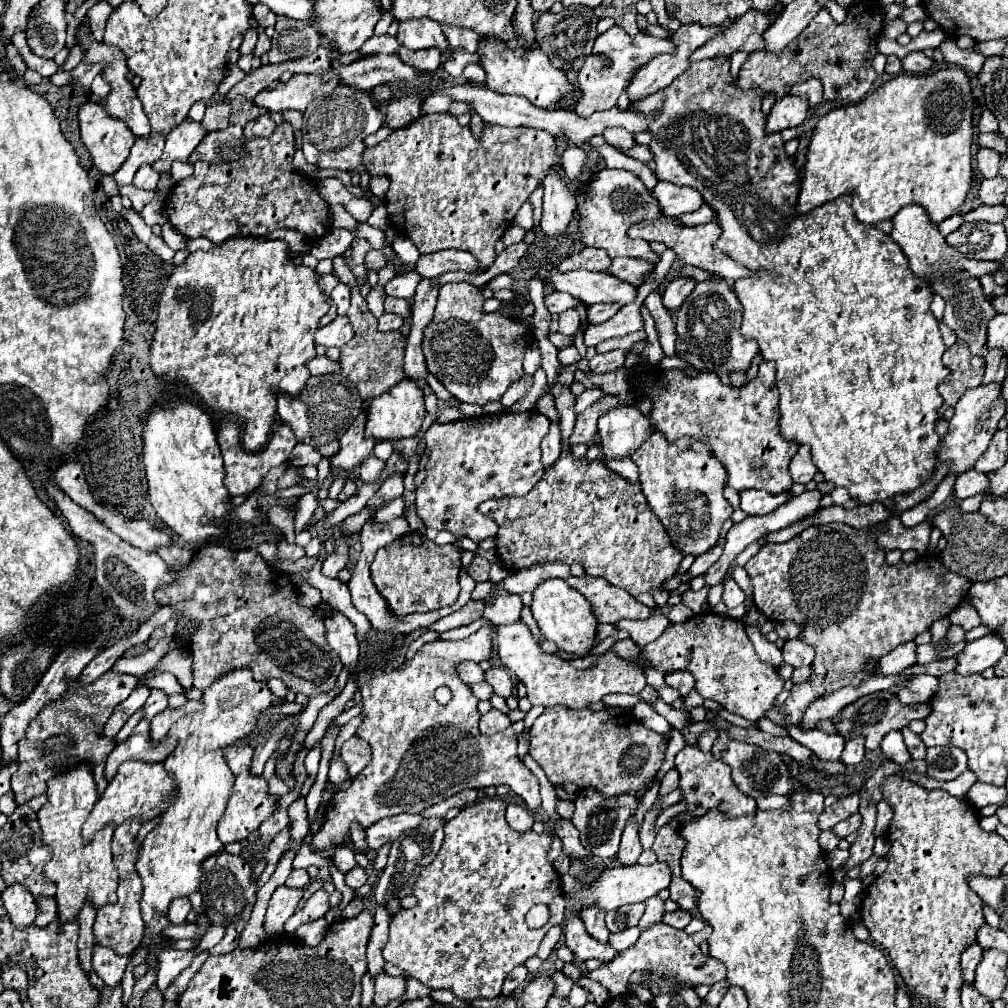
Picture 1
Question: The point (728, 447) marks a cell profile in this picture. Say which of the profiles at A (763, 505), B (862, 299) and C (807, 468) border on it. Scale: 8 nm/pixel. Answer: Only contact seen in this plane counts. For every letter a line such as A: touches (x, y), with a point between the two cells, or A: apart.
A: touches (763, 490)
B: touches (778, 404)
C: touches (788, 465)

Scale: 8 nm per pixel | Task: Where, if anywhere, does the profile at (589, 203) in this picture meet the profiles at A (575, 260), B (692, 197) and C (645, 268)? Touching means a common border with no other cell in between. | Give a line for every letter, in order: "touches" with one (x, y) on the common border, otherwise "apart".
A: touches (600, 248)
B: touches (658, 201)
C: touches (634, 258)

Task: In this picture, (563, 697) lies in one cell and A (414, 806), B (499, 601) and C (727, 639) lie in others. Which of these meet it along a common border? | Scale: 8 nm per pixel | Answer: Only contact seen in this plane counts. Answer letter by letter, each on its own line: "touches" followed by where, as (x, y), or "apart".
A: touches (495, 637)
B: touches (509, 624)
C: touches (637, 665)

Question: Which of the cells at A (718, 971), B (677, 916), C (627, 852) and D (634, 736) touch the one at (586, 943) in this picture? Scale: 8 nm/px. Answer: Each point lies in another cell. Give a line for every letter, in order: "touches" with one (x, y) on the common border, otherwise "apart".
A: touches (612, 959)
B: apart
C: apart
D: apart

